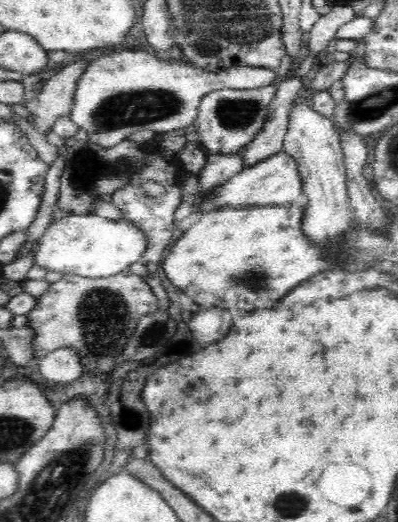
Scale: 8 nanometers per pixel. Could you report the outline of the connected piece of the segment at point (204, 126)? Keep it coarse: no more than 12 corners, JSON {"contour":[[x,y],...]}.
{"contour":[[278,81],[201,98],[195,125],[211,154],[235,156],[268,122]]}

